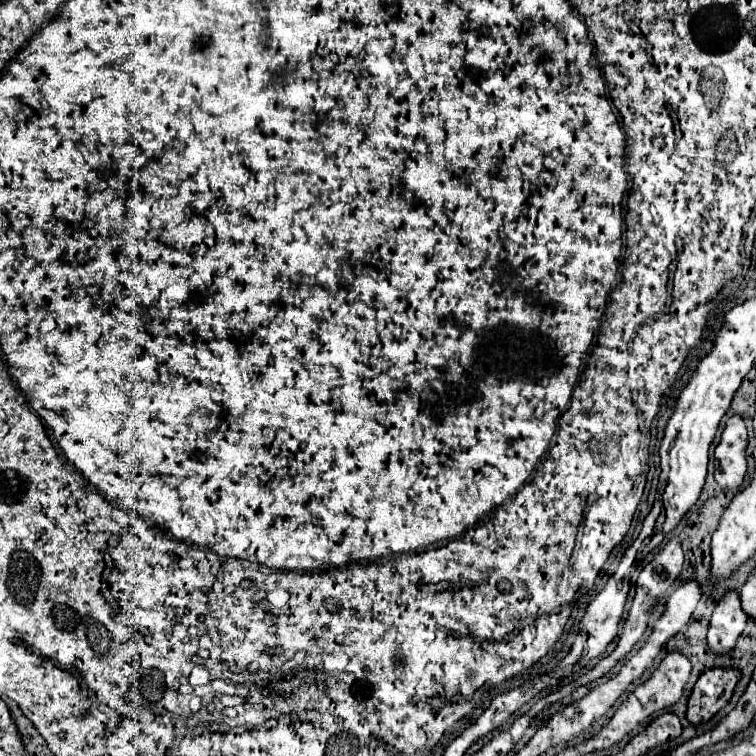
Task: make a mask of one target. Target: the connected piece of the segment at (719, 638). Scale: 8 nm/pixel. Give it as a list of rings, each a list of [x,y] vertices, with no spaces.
[[[728,590],[716,604],[708,626],[708,646],[714,654],[726,654],[732,650],[748,622],[746,612],[740,606],[738,590]]]

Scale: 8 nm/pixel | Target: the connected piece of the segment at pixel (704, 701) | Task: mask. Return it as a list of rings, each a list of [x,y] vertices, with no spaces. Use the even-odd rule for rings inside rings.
[[[710,668],[700,674],[688,698],[688,722],[708,722],[722,706],[728,704],[734,686],[740,678],[738,668]]]

